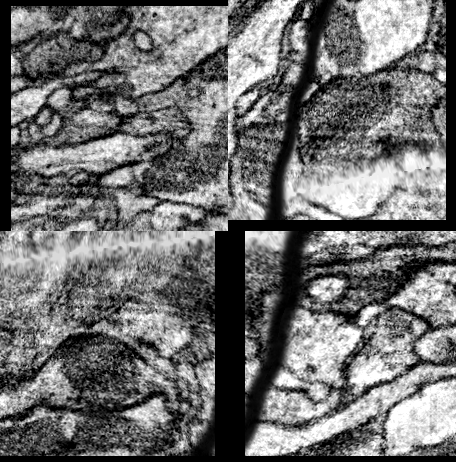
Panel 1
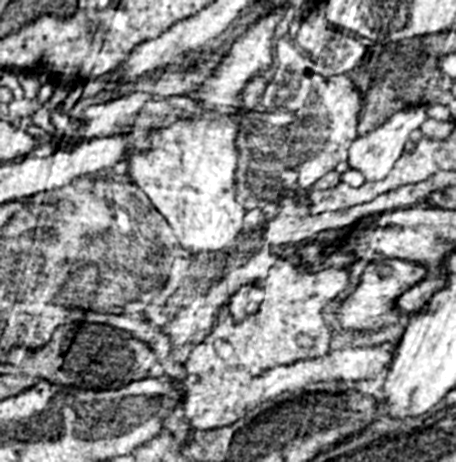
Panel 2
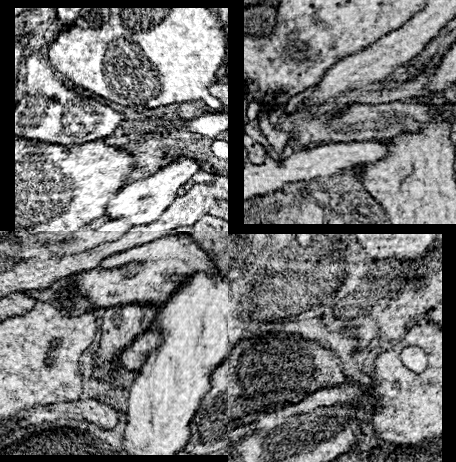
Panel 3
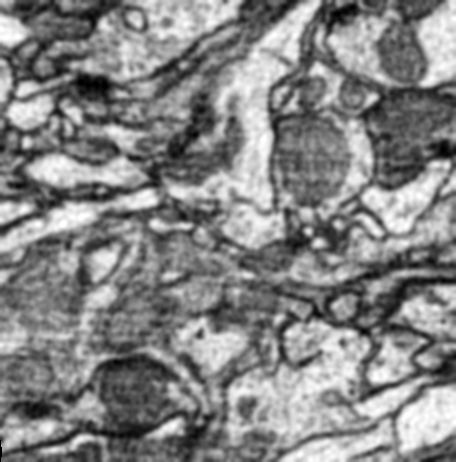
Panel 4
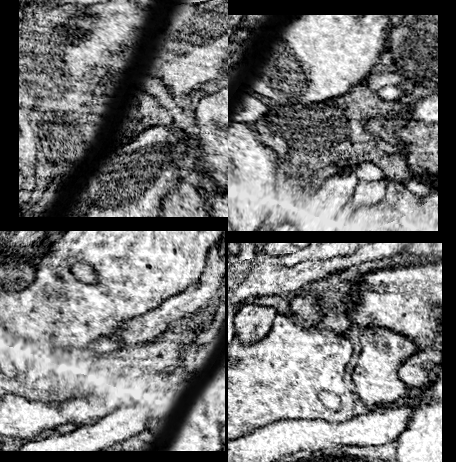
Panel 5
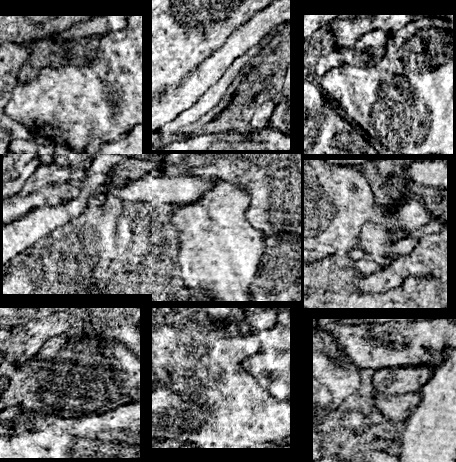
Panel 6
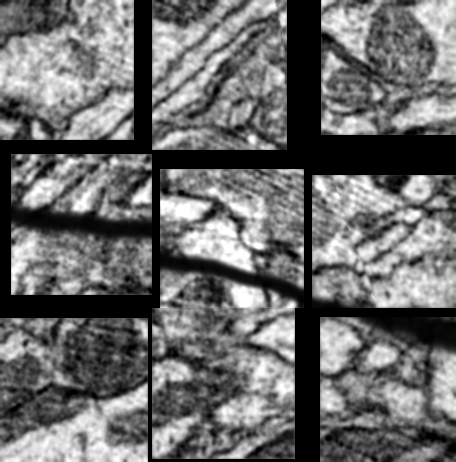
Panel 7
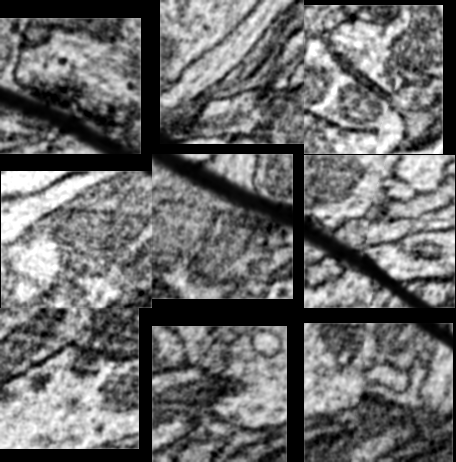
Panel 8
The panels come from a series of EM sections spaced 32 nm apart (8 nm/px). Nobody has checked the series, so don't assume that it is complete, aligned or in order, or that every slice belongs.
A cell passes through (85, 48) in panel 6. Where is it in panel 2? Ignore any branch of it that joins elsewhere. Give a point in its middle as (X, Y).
(58, 0)

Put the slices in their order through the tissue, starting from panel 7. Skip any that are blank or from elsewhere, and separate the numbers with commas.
7, 6, 8, 3, 2, 5, 4, 1

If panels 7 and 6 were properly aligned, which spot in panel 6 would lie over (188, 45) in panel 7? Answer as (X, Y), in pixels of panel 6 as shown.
(210, 55)

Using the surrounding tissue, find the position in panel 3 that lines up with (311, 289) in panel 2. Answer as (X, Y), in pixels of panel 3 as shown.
(73, 337)

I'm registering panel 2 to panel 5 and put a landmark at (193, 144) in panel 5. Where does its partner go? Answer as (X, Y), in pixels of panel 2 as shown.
(174, 398)

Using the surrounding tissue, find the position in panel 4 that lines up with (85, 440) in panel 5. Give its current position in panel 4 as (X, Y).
(120, 202)

